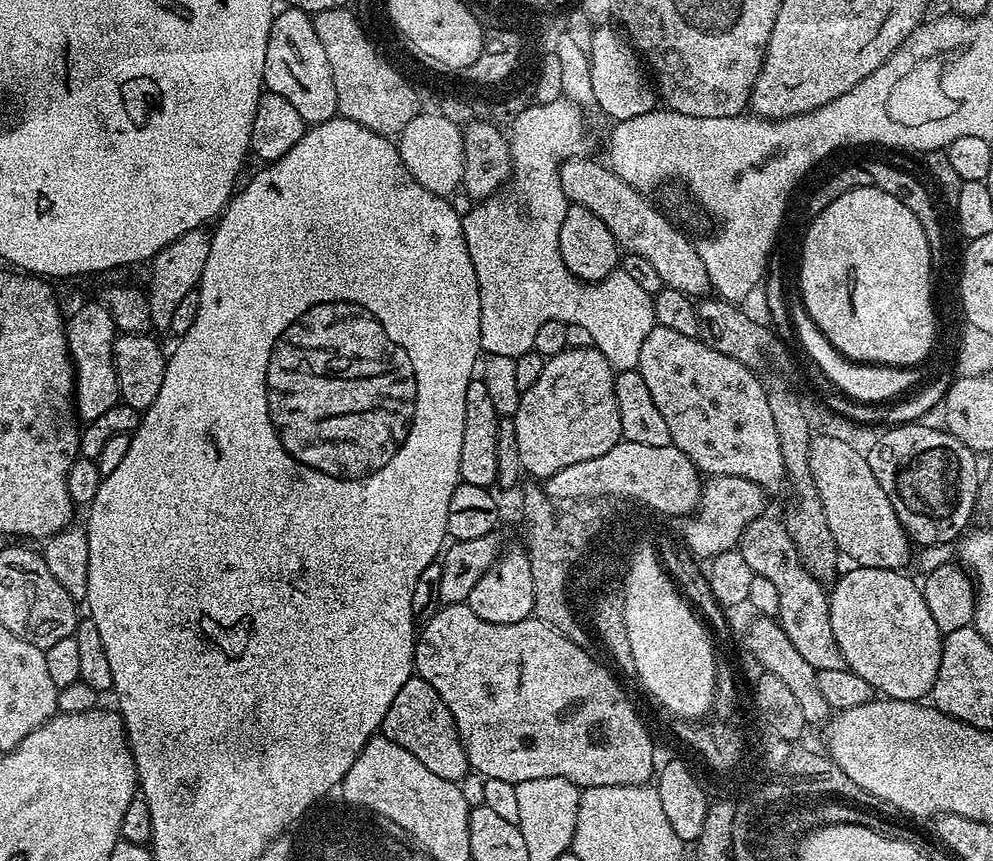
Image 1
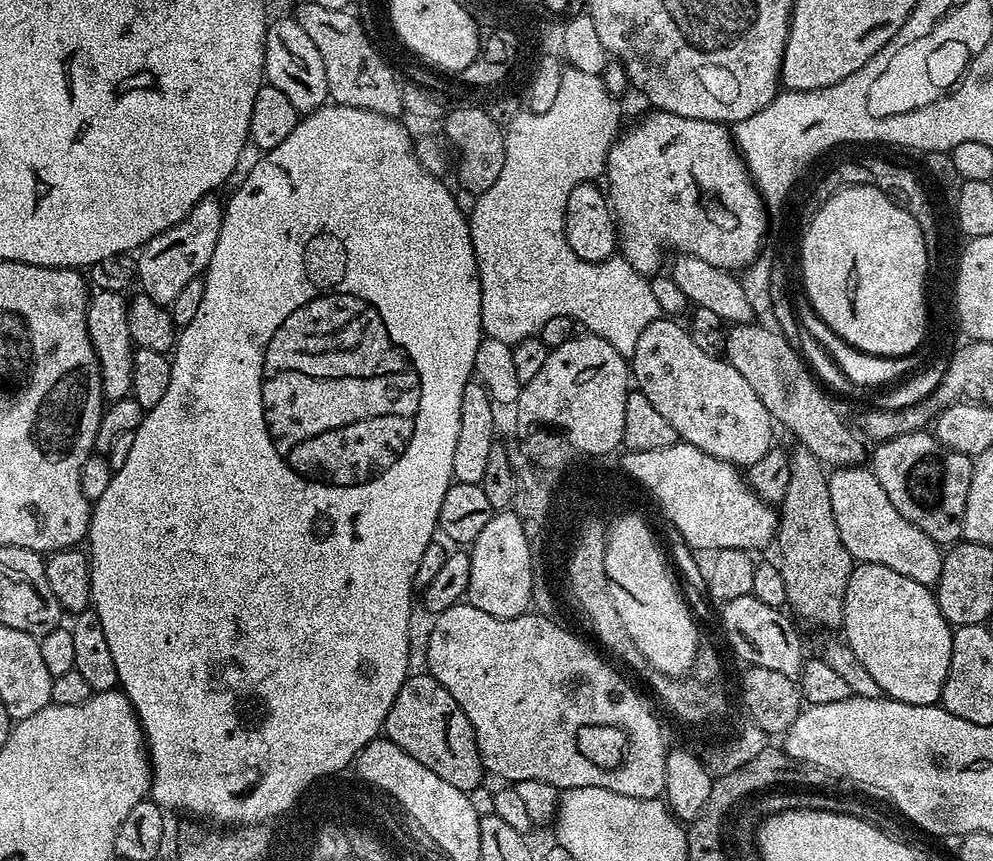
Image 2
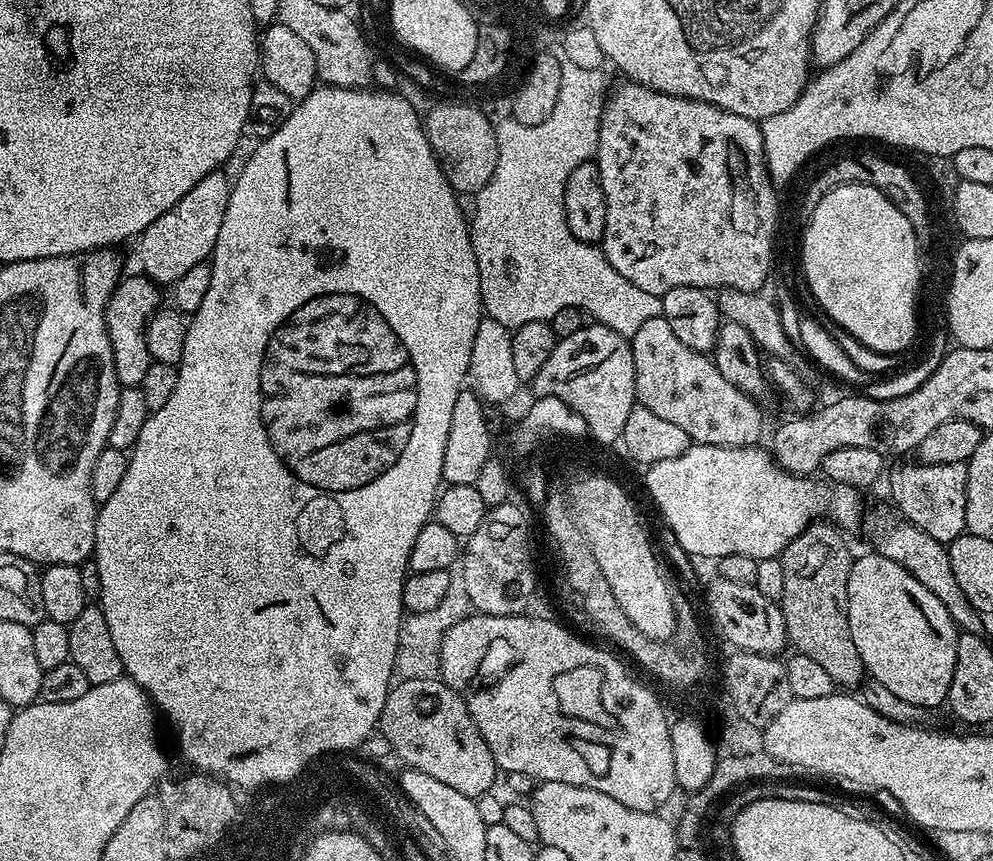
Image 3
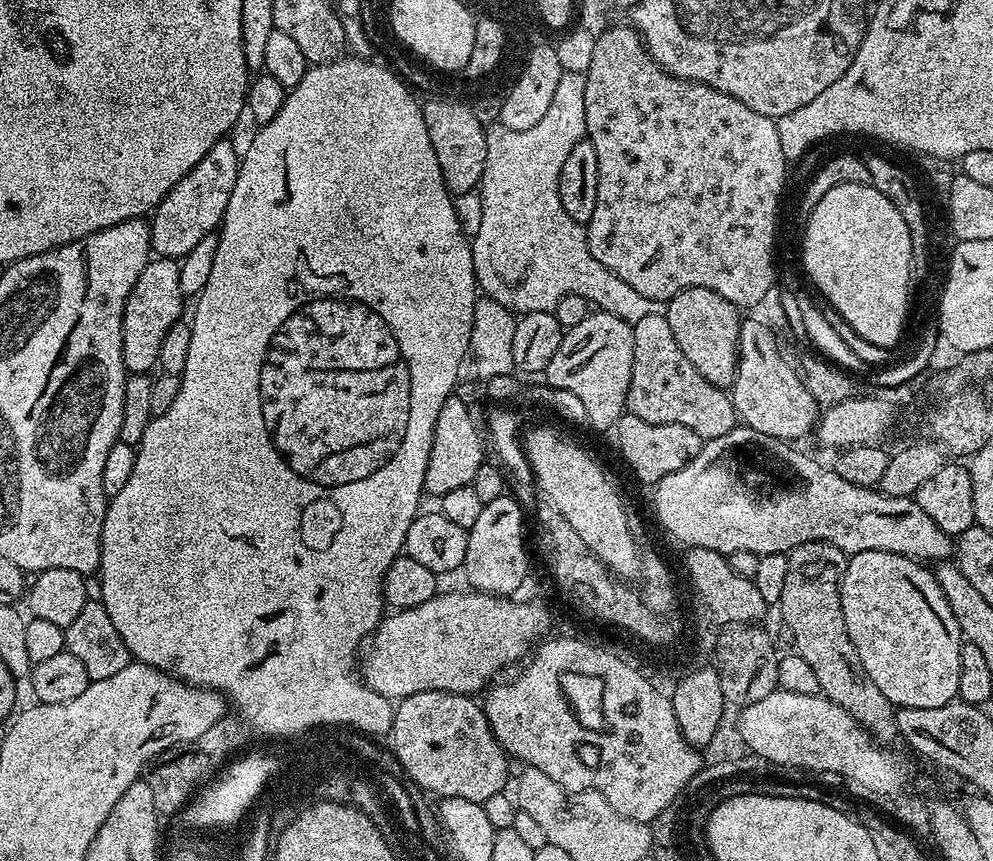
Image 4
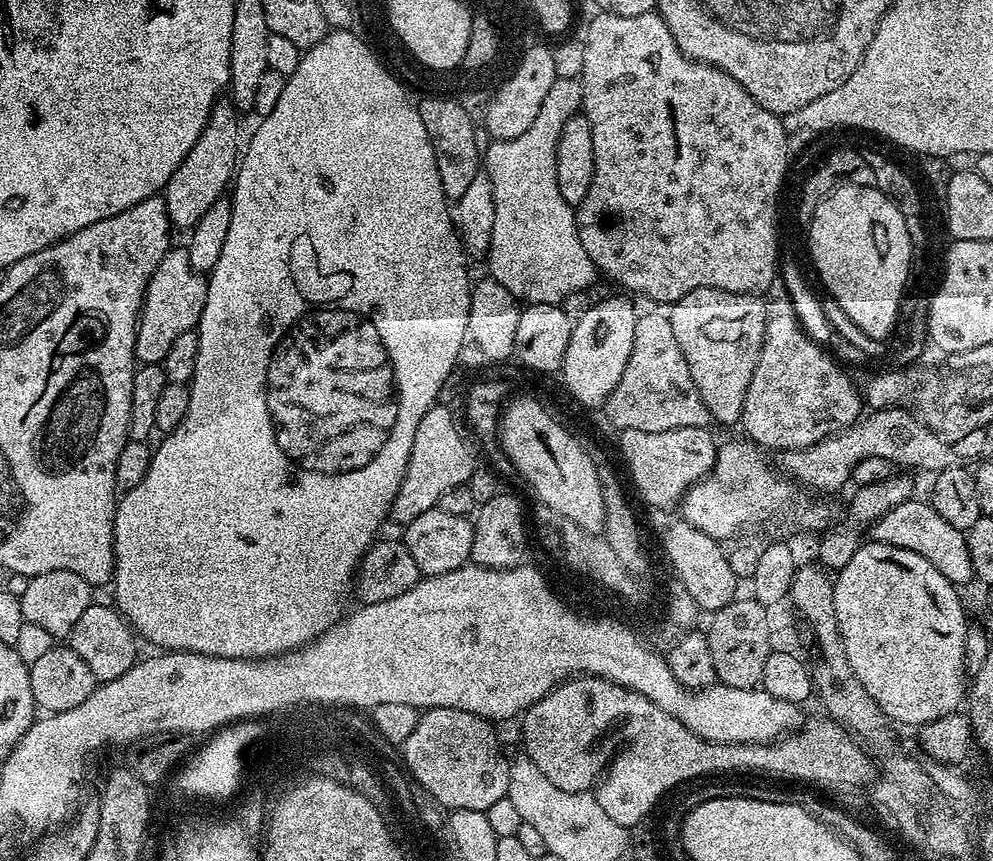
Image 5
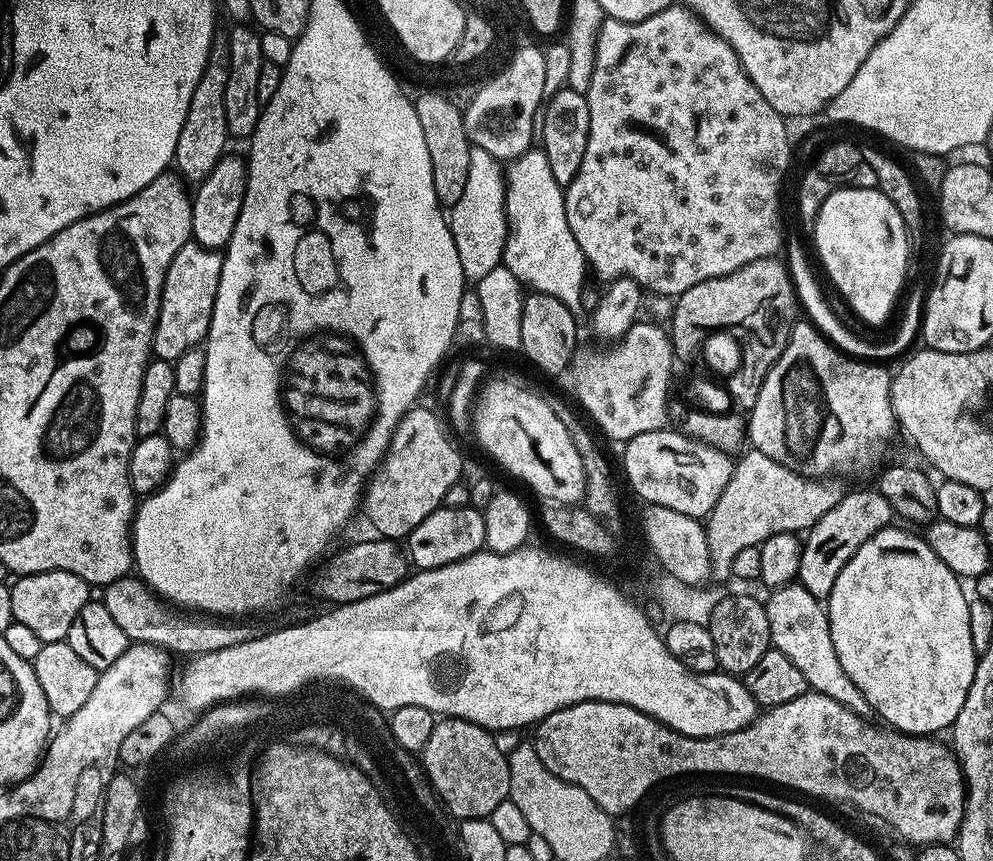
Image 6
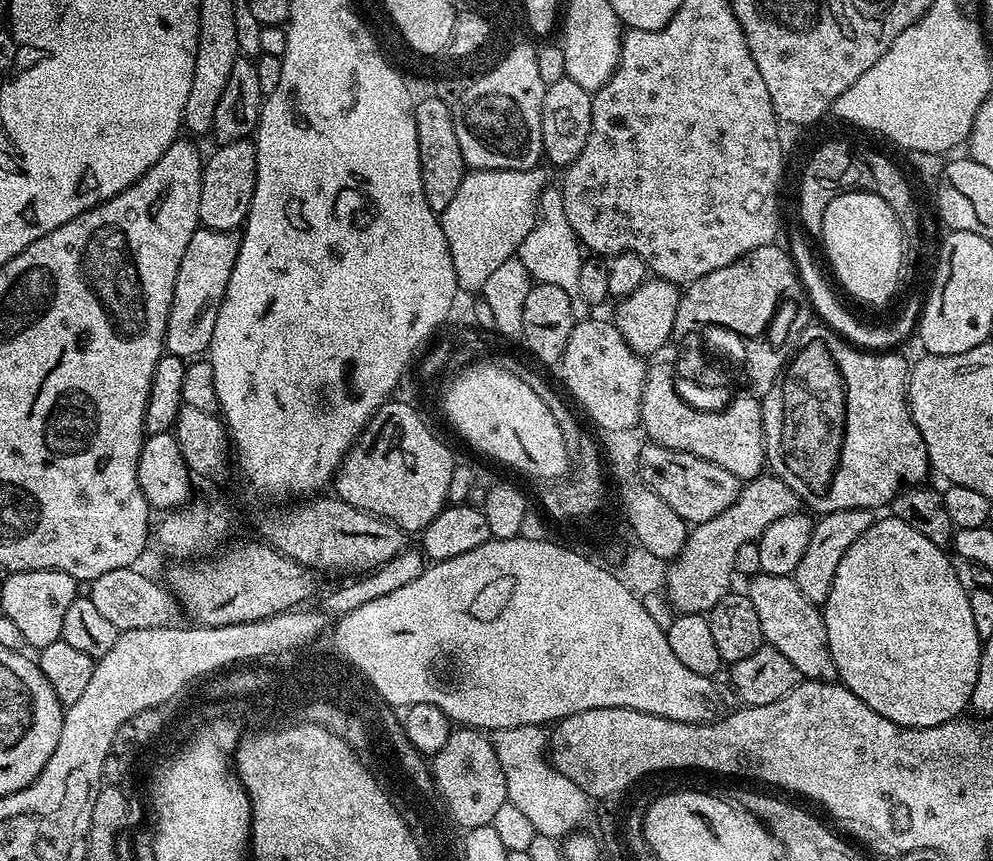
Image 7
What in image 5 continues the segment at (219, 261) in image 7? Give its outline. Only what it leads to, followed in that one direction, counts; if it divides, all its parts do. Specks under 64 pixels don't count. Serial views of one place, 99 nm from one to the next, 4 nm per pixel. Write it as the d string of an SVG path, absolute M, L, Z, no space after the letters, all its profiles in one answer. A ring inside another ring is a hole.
M169 247L162 262L158 262L158 270L150 274L150 282L144 291L144 304L140 308L134 342L136 359L140 364L163 364L171 343L199 325L206 306L208 282L205 273L190 266L187 247L176 247Z

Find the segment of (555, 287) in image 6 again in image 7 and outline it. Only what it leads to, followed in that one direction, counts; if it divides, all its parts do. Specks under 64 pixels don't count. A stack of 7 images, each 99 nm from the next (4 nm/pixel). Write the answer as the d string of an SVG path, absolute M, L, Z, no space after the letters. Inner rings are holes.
M548 186L541 194L539 215L536 224L530 230L526 238L521 242L518 258L522 266L532 275L533 281L558 286L570 294L570 306L572 314L577 318L589 315L589 301L582 298L578 286L578 270L582 259L582 245L579 238L574 234L570 226L570 218L566 218L566 206L564 205L564 194L559 187ZM581 252L581 253L580 253Z

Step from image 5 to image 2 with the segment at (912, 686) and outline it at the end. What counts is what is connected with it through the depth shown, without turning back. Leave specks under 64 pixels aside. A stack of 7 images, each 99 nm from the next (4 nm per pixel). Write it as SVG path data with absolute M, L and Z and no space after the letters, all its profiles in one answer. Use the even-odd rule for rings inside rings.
M857 563L850 574L844 599L842 636L854 650L858 662L870 670L885 697L907 704L940 704L940 695L950 670L950 650L954 628L938 606L933 589L890 570L890 566Z

